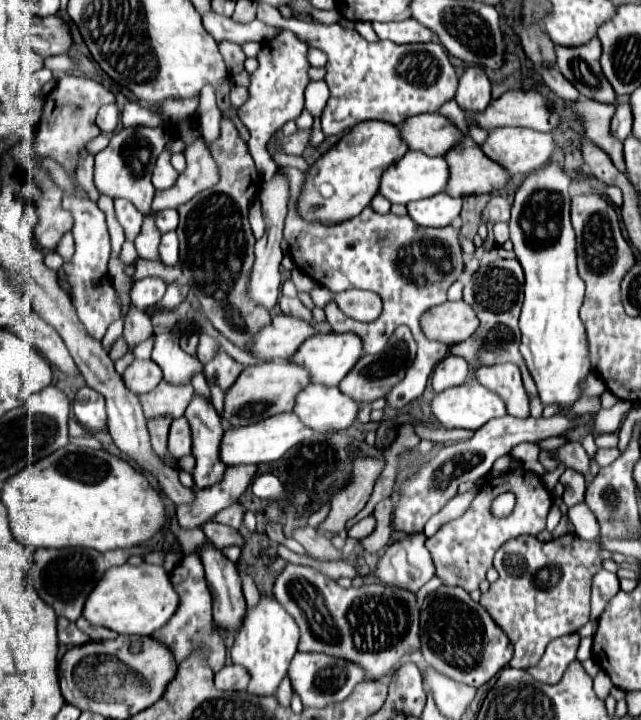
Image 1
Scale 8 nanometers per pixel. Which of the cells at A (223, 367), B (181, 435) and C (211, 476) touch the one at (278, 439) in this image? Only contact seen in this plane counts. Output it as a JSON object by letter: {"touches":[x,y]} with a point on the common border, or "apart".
{"A":"apart","B":"apart","C":{"touches":[219,448]}}

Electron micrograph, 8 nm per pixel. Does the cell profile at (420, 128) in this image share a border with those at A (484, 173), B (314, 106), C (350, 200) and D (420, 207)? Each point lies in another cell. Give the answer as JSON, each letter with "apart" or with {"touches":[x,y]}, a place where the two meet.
{"A":{"touches":[455,145]},"B":"apart","C":{"touches":[402,138]},"D":"apart"}

